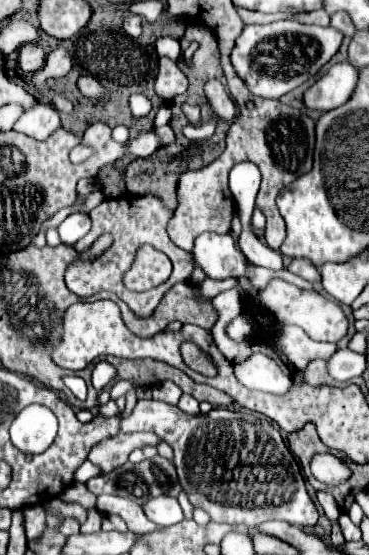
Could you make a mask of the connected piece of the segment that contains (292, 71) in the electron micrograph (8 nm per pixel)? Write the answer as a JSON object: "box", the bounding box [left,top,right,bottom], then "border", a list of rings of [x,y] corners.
{"box":[231,19,343,99],"border":[[[293,19],[269,25],[245,25],[231,53],[231,63],[251,93],[267,99],[279,99],[315,77],[315,73],[339,51],[341,43],[343,33],[339,29],[331,29],[331,25],[303,25]]]}

